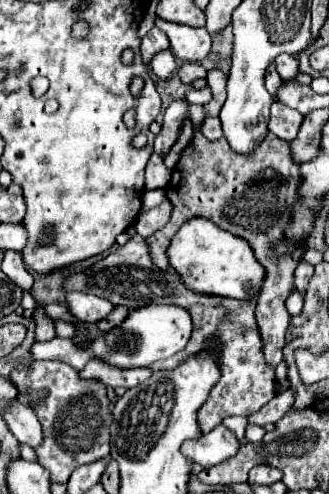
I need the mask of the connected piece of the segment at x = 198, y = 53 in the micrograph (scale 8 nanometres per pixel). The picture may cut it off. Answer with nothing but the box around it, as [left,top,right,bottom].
[155,18,211,62]

